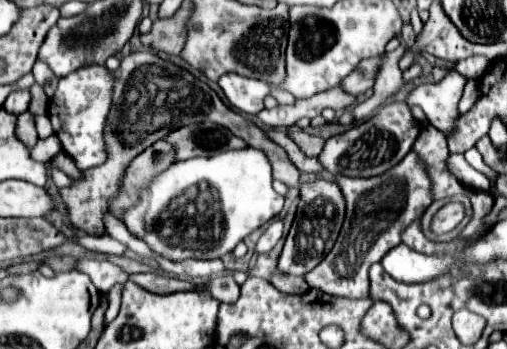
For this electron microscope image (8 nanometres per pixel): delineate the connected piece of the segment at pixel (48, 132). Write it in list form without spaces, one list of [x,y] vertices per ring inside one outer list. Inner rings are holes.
[[[37,115],[37,133],[39,133],[39,137],[43,137],[43,139],[54,134],[51,121],[49,121],[47,115]]]

